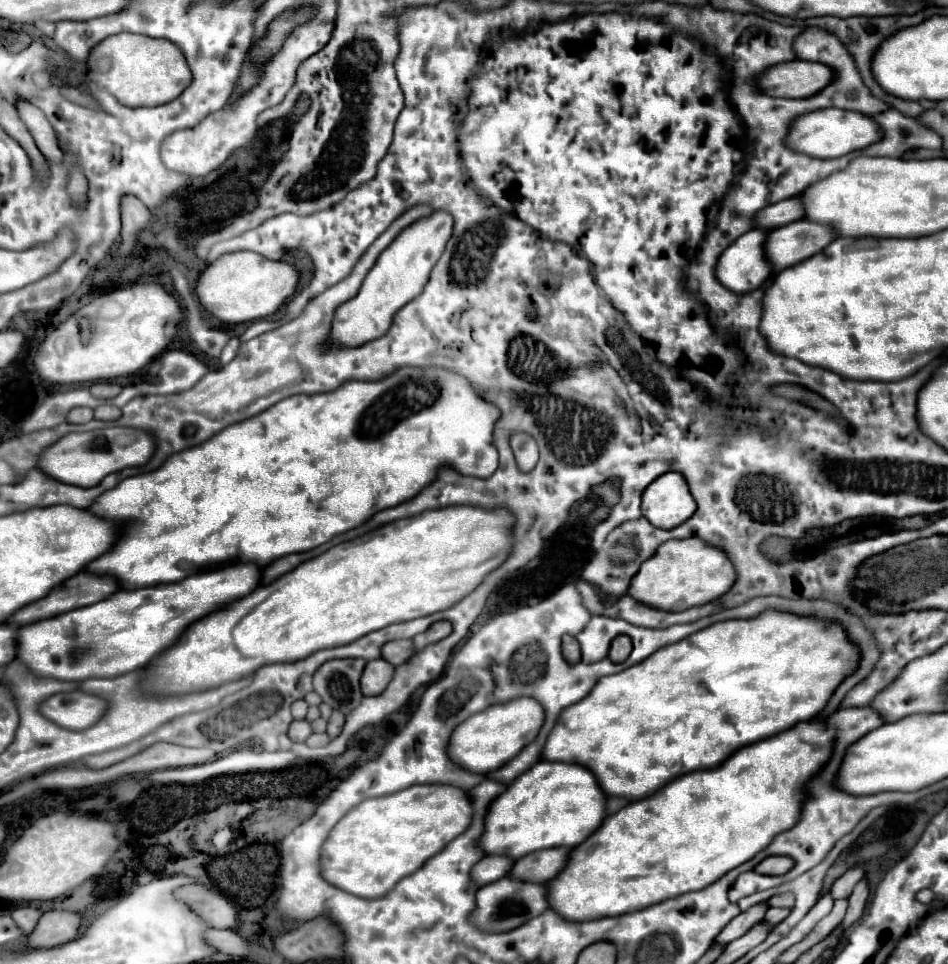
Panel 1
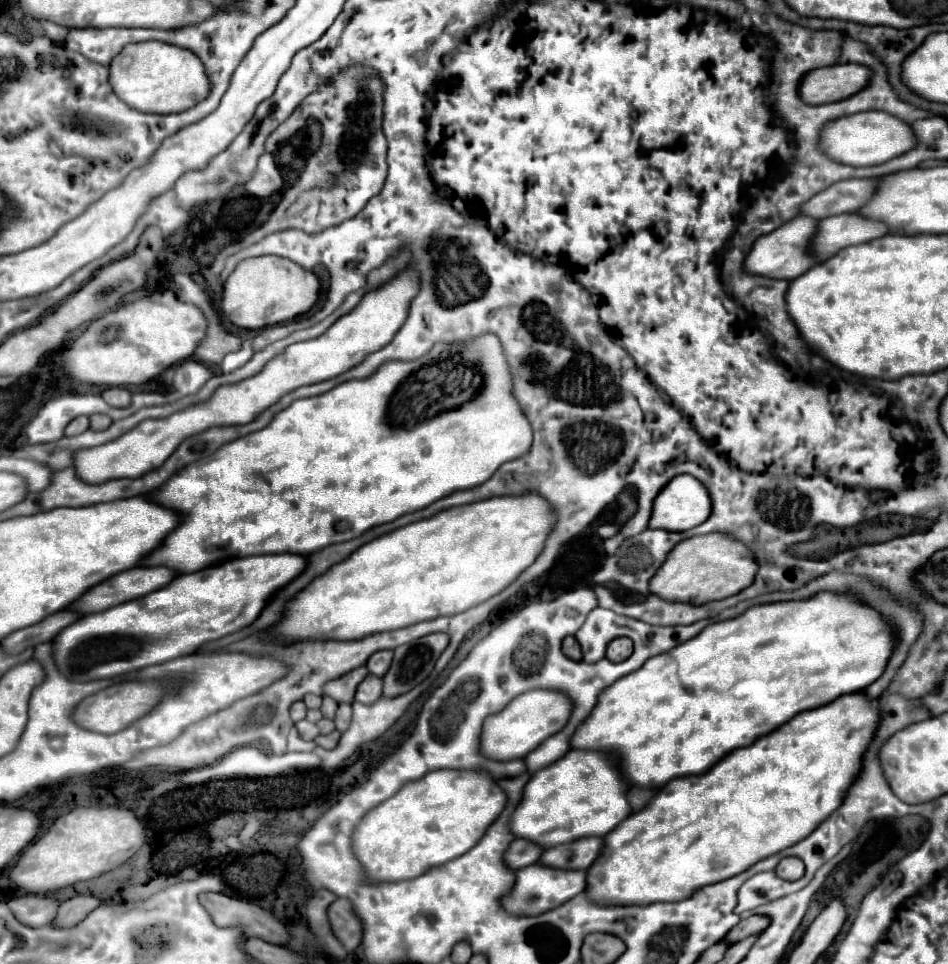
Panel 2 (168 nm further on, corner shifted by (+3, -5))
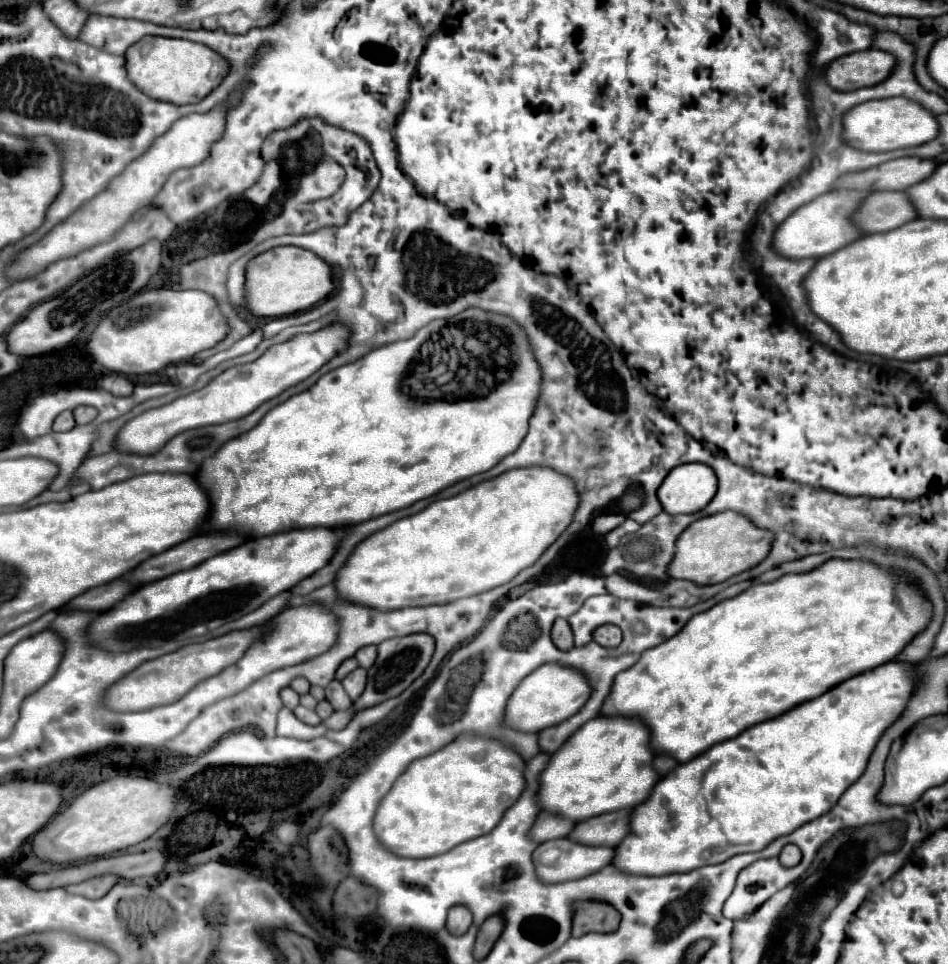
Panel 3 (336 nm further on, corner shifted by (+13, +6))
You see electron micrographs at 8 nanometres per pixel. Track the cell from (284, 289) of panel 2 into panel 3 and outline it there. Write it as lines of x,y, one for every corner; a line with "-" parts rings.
275,247
253,257
245,267
245,309
257,317
283,317
305,311
333,291
331,269
301,247

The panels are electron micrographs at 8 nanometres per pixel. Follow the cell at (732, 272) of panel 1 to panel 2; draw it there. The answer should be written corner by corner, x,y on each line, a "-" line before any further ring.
799,214
797,218
789,220
781,228
777,228
775,232
761,236
753,244
753,248
745,260
745,270
751,274
761,274
761,276
769,276
769,278
795,280
803,272
807,272
809,268
819,264
819,260
811,260
811,256
807,256
807,240
811,240
811,232
815,232
815,224
819,224
819,220

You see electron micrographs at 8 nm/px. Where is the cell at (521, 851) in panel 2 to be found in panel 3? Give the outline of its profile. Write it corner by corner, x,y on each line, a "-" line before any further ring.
539,813
529,837
539,843
539,841
549,841
549,839
557,839
557,837
567,837
567,833
573,829
573,821
557,821
557,817
549,817
547,813

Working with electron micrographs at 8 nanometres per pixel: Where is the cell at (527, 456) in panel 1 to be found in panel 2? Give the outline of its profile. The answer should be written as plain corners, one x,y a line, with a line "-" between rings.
487,334
487,336
479,336
475,340
467,340
463,344
435,344
435,348
431,348
431,352
427,352
427,356
421,356
419,360
411,360
411,362
389,360
389,362
381,364
371,378
343,382
317,398
297,400
289,408
279,412
267,428
263,428
247,438
239,438
231,444
225,444
219,452
213,452
209,458
203,458
203,460
183,468
181,472
177,472
157,492
149,494
149,498
155,498
157,504
179,510
181,514
185,514
183,516
185,520
179,524
177,530
173,530
167,536
163,546
159,550
155,550
143,564
145,566
147,564
167,564
169,568
175,568
179,574
187,574
187,572
197,572
197,570
209,568
213,564
225,562
227,558
243,558
243,556
255,556
255,554
283,554
283,552
309,556
317,550
323,550
329,544
347,542
351,538
361,536
369,528
393,522
399,516
423,510
447,494
453,494
457,490
467,490
467,488
487,482
501,464
527,454
531,448
531,440
533,440
531,424
529,424
527,416
523,416
523,410
519,408
519,402
515,400
515,396
511,392
511,370
507,370
507,360
503,354
501,340
495,334

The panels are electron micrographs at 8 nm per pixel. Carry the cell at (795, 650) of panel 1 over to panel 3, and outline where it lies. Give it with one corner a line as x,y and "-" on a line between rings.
833,559
833,561
827,561
825,565
809,571
809,573
803,573
803,575
785,575
785,577
773,581
773,583
753,585
747,591
743,591
741,595
737,595
733,599
725,599
725,601
717,603
715,607
711,607
709,611
703,611
703,613
691,617
691,621
677,635
673,635
671,639
663,641
657,647
647,649
633,667
621,671
615,677
613,687
611,687
599,715
601,717
641,717
641,721
649,729
649,735
651,735
649,745
651,745
653,753
655,755
669,755
677,763
685,763
685,761
691,761
693,757
701,755
705,749
713,747
715,743
737,737
739,733
743,733
751,725
757,725
761,721
777,717
777,715
789,711
791,707
795,707
803,701
815,699
821,693
825,693
827,689
831,689
833,685
837,685
837,683
841,683
849,677
855,677
859,673
865,673
869,669
875,669
879,665
889,663
913,639
913,635
917,635
921,629
927,627
929,619
931,619
931,603
903,575
893,575
893,571
877,569
877,565
865,563
865,561

